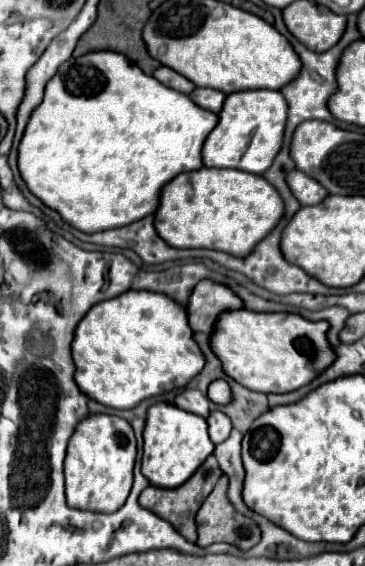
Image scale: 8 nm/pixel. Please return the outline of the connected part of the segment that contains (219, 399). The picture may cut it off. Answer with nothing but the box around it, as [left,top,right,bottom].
[208,380,230,404]

